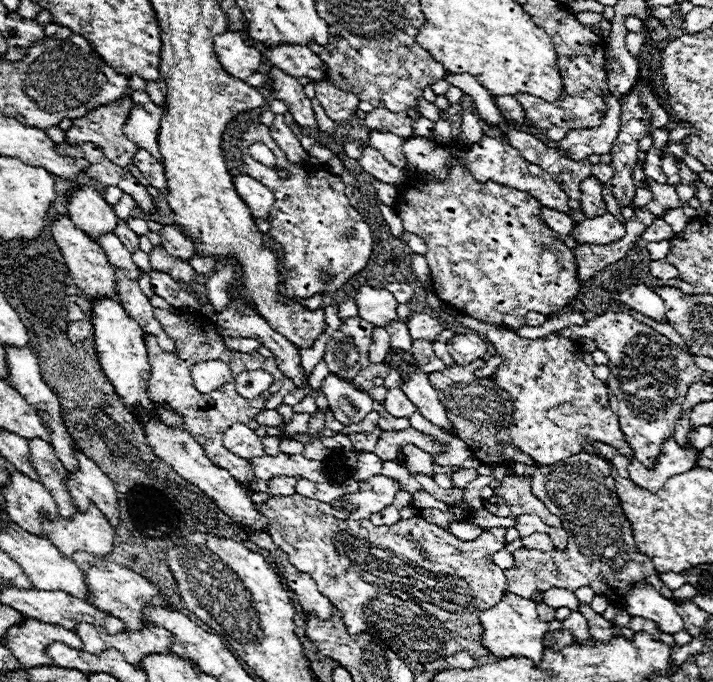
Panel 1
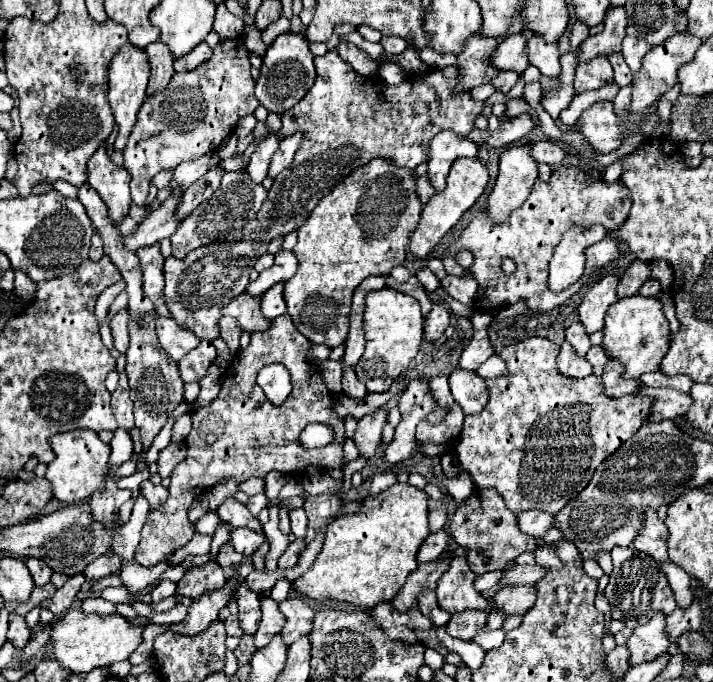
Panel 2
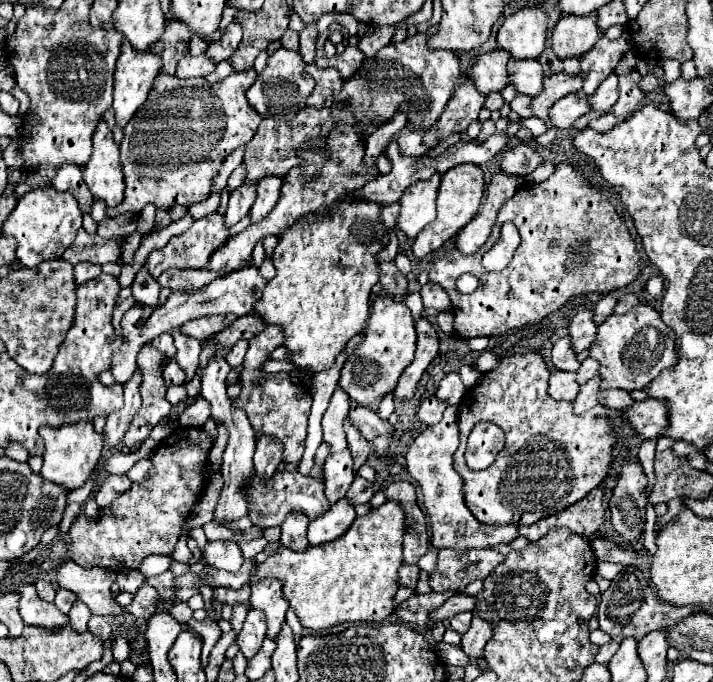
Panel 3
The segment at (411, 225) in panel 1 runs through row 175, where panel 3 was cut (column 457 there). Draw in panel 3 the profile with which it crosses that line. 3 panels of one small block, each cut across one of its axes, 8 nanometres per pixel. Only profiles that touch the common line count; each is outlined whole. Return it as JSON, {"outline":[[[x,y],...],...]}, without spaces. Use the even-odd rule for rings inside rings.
{"outline":[[[538,352],[514,354],[500,360],[500,366],[486,372],[474,388],[464,394],[458,410],[460,426],[460,446],[454,454],[454,468],[464,478],[464,498],[466,506],[482,524],[534,524],[544,516],[562,512],[570,504],[582,500],[592,488],[596,488],[608,474],[612,462],[612,450],[618,440],[618,432],[608,418],[608,408],[598,404],[586,414],[574,414],[574,404],[566,400],[554,400],[548,394],[548,366]],[[478,422],[492,422],[500,426],[506,434],[506,446],[496,456],[488,470],[474,472],[464,468],[464,446],[466,438]]]}

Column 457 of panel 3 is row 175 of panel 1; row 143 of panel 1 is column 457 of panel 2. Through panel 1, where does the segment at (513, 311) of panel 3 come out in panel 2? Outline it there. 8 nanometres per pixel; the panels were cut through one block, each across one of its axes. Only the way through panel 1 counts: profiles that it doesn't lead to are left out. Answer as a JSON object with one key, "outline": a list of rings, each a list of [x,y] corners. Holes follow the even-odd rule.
{"outline":[[[558,166],[552,170],[552,178],[548,182],[538,180],[534,184],[526,202],[520,208],[516,208],[508,216],[506,222],[494,224],[490,220],[488,212],[482,210],[462,232],[458,242],[454,246],[450,246],[450,250],[442,256],[442,262],[444,262],[444,268],[448,274],[462,276],[462,274],[466,274],[466,268],[462,268],[456,262],[456,254],[462,248],[472,252],[474,264],[468,270],[478,280],[478,298],[472,304],[474,312],[488,310],[490,306],[506,306],[506,304],[516,302],[518,298],[524,298],[528,302],[530,310],[538,310],[538,312],[552,310],[554,306],[564,304],[574,292],[578,292],[580,286],[594,274],[596,268],[606,266],[618,258],[618,250],[616,250],[618,239],[615,235],[610,234],[606,239],[586,250],[586,270],[584,270],[582,278],[574,286],[566,288],[564,292],[554,294],[548,286],[548,264],[550,264],[554,248],[558,246],[564,232],[570,230],[572,226],[590,228],[594,224],[602,224],[608,230],[614,230],[628,218],[630,208],[632,208],[632,194],[620,180],[614,180],[614,182],[590,180],[586,176],[586,172],[582,172],[576,166],[570,166],[570,168]],[[502,258],[512,258],[516,262],[516,272],[512,276],[506,276],[500,270]]]}

